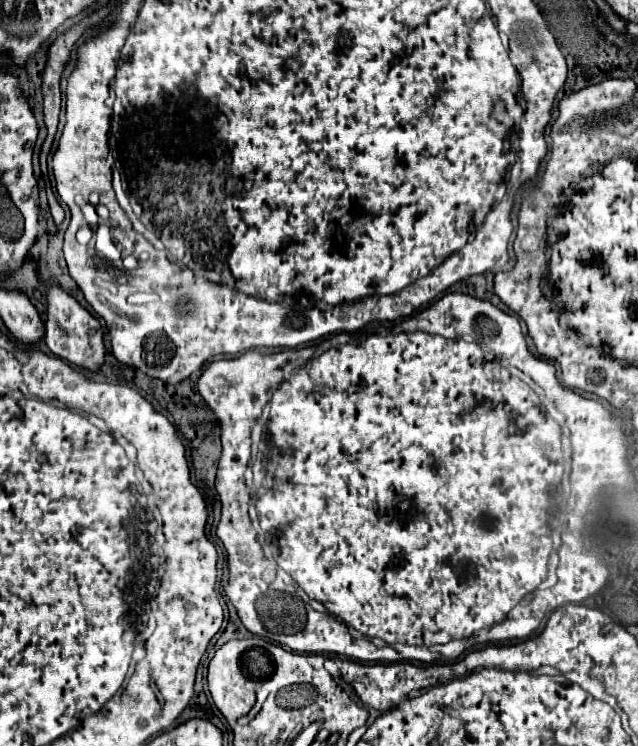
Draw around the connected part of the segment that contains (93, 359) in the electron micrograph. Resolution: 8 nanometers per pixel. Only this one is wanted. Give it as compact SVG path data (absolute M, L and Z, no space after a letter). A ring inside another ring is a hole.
M59 285L49 287L49 309L47 309L47 323L45 323L45 343L51 353L71 365L77 365L85 371L99 371L105 361L105 343L103 343L103 329L99 321L83 309L71 295L67 295Z

